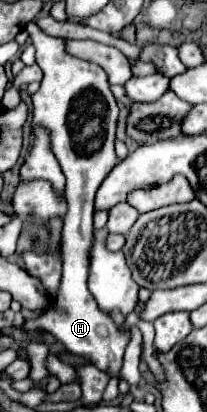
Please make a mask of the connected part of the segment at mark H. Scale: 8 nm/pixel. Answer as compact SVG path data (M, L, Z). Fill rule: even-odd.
M28 23L26 31L36 47L36 65L42 69L44 79L38 93L32 95L32 127L44 127L50 133L52 153L58 159L62 173L66 175L64 195L68 199L68 215L62 227L62 281L54 311L34 315L26 311L23 332L44 329L64 347L82 359L88 359L94 367L118 379L120 393L128 393L130 385L120 379L124 349L130 341L128 327L118 329L112 319L100 311L92 293L88 291L88 253L92 247L92 215L94 197L106 175L116 165L114 131L118 121L118 103L110 91L106 71L92 61L84 61L66 51L66 39L46 35L36 23Z

